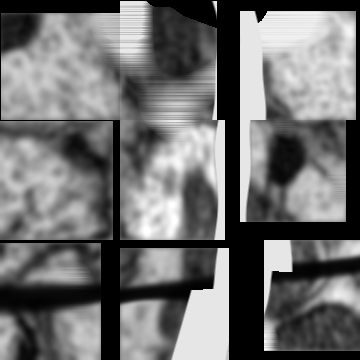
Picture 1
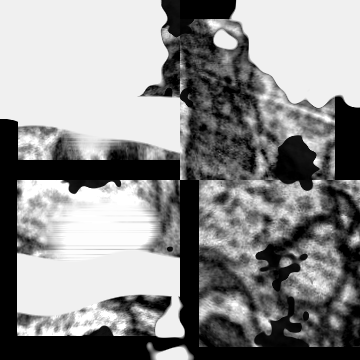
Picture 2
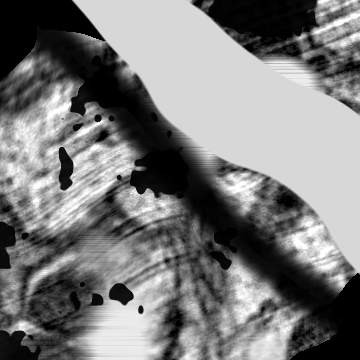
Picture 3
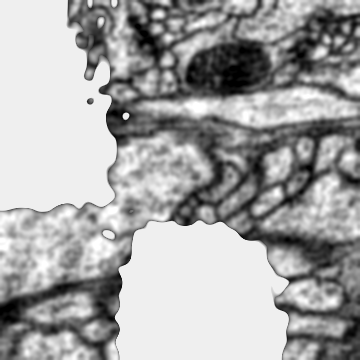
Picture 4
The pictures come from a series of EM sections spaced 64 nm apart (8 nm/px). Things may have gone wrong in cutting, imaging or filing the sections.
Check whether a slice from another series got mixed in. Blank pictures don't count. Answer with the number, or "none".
4

